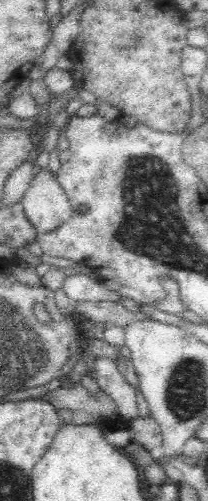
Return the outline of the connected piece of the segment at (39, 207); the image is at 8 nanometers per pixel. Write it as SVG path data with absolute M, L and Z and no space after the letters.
M48 168L38 169L20 202L23 213L27 215L37 234L59 228L71 218L73 211L69 197Z

